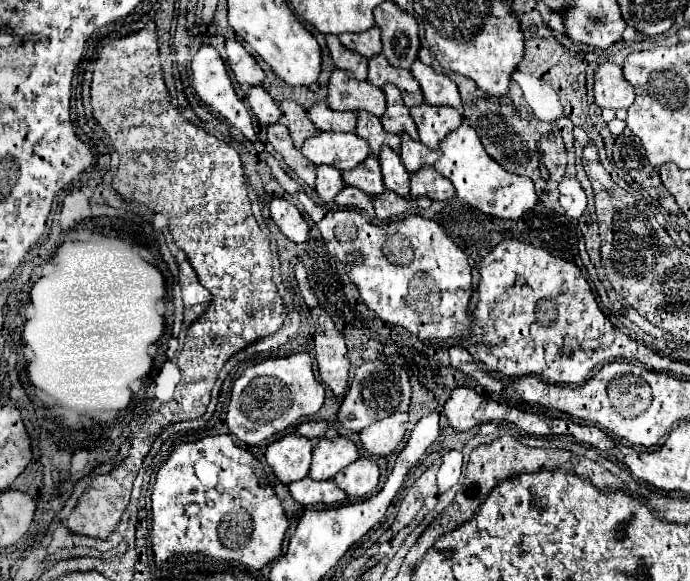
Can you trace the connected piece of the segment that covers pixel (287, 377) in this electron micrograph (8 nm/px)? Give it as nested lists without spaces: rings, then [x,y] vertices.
[[[298,352],[246,368],[244,374],[234,382],[226,422],[236,438],[248,446],[260,446],[290,432],[288,428],[294,428],[300,418],[316,416],[322,404],[324,386],[314,376],[312,358],[308,352]]]

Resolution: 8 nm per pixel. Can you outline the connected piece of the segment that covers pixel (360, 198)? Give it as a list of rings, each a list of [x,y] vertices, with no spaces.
[[[346,186],[334,200],[340,208],[356,208],[360,210],[366,218],[376,218],[374,214],[374,206],[372,206],[372,198],[368,194],[364,194],[362,190],[358,188],[352,188],[352,186]]]

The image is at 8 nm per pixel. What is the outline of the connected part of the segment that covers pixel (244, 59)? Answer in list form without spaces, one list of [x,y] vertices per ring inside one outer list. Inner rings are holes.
[[[226,40],[226,58],[234,78],[242,86],[262,86],[264,84],[264,70],[258,66],[256,58],[246,52],[246,48],[236,40]]]

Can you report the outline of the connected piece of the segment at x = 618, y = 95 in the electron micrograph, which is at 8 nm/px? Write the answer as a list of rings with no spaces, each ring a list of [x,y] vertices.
[[[602,64],[594,76],[594,102],[600,108],[628,110],[634,102],[634,90],[622,76],[618,64]]]

